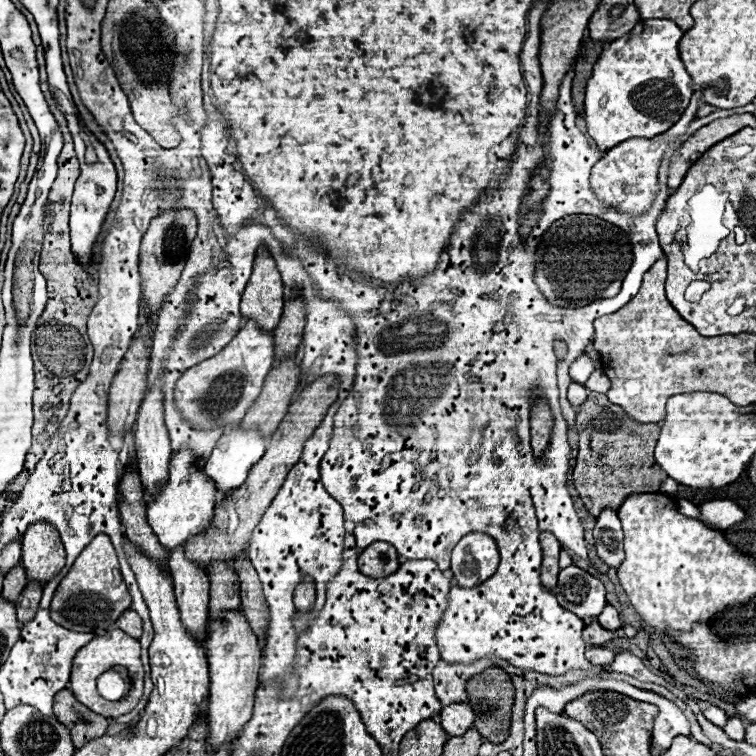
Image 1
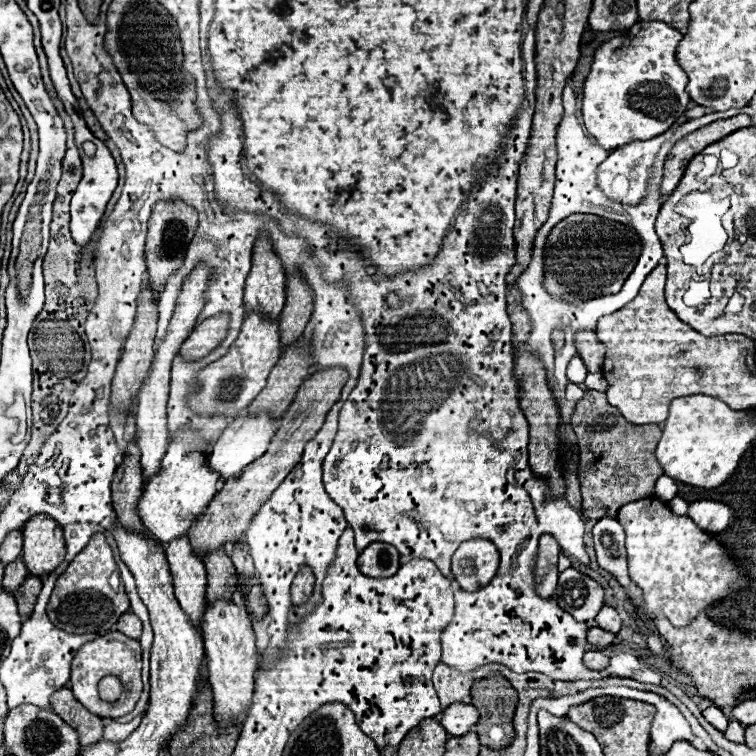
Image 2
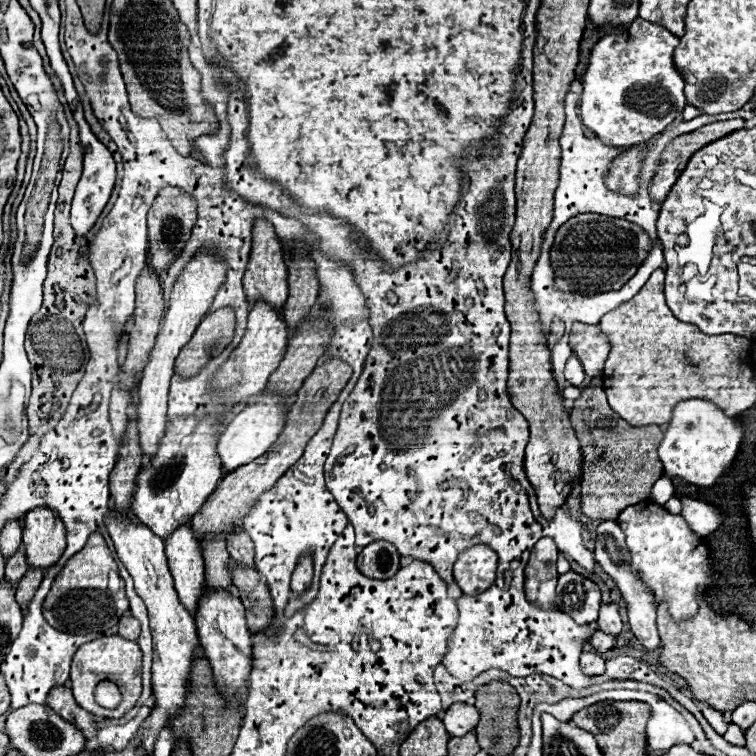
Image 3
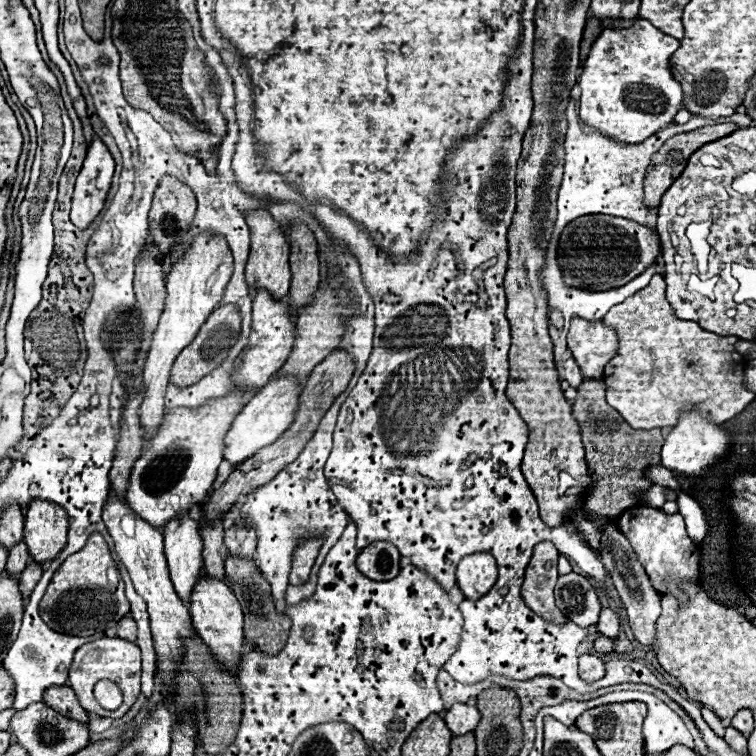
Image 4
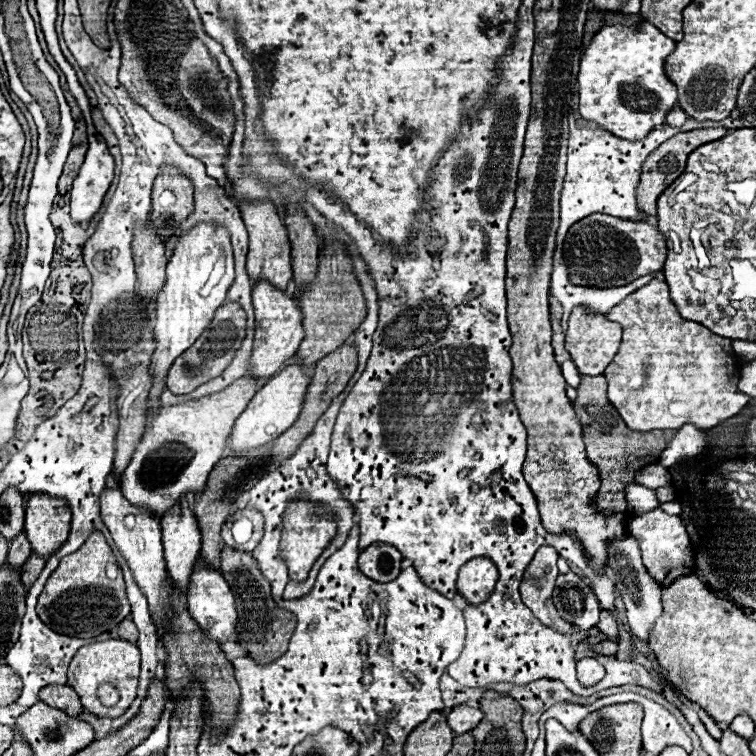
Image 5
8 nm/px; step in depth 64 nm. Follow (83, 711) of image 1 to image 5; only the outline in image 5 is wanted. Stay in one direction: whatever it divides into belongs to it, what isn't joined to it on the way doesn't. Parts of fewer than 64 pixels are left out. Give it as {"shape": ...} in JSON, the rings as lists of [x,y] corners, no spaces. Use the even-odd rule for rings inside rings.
{"shape":[[[46,686],[40,690],[40,700],[52,708],[64,710],[72,718],[78,718],[82,714],[80,698],[70,686]]]}

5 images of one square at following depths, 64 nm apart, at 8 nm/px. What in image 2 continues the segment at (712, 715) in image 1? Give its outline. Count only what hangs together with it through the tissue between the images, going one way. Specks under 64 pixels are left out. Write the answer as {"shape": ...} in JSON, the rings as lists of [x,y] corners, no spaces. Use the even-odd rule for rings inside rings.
{"shape":[[[710,706],[710,708],[706,708],[702,714],[704,714],[704,718],[706,718],[712,726],[716,726],[720,732],[726,730],[726,726],[728,726],[728,718],[724,716],[724,712],[722,712],[720,708]]]}

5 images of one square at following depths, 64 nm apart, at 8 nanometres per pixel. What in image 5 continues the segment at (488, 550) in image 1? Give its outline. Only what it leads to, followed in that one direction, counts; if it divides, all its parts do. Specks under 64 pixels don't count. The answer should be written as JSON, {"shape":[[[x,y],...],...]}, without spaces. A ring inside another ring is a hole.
{"shape":[[[478,556],[468,560],[458,572],[458,592],[468,604],[480,604],[492,594],[498,580],[498,570],[490,558]]]}

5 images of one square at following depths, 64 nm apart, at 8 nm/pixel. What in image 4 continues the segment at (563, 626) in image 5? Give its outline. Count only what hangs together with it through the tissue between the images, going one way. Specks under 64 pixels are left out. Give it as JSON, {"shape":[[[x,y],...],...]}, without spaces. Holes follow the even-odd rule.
{"shape":[[[544,540],[534,546],[522,584],[522,598],[532,610],[536,610],[536,614],[560,622],[564,616],[560,616],[560,610],[554,604],[554,586],[558,578],[556,558],[558,550],[552,542]]]}

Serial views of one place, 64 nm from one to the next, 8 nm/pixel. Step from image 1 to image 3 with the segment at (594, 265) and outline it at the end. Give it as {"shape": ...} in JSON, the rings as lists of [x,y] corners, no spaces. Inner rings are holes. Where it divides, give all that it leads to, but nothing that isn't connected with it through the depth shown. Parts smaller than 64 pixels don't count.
{"shape":[[[578,214],[564,222],[550,248],[550,264],[556,276],[556,290],[592,296],[600,292],[620,290],[644,262],[650,250],[648,236],[632,222],[604,218],[600,214]]]}

